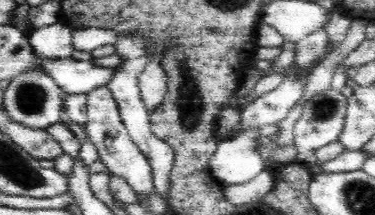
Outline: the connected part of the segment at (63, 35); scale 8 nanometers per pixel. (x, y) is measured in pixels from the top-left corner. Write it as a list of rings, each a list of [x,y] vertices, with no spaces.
[[[58,22],[54,26],[32,30],[26,36],[30,47],[40,59],[64,59],[71,57],[74,50],[72,34],[69,27]]]

